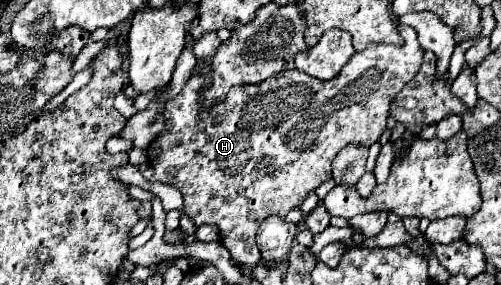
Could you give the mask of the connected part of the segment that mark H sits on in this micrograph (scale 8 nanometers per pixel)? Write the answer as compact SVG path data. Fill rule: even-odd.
M398 23L398 33L404 39L402 45L372 43L364 51L354 53L348 65L340 71L340 75L344 75L346 79L318 81L300 73L298 69L284 71L276 77L270 77L268 81L262 81L260 85L232 87L226 99L214 103L210 109L202 107L200 91L208 81L208 75L212 75L212 69L202 75L200 67L212 61L222 41L214 31L204 33L192 45L198 65L186 87L166 103L166 129L158 133L158 137L146 149L148 161L154 169L150 181L176 187L184 197L184 211L192 219L192 223L196 227L204 223L218 225L222 243L230 251L232 259L244 267L256 267L262 261L254 241L258 223L268 215L286 217L292 209L298 209L304 199L324 181L332 179L332 159L344 145L358 143L370 147L384 133L392 99L418 73L422 61L422 47L418 45L416 31L410 25Z

